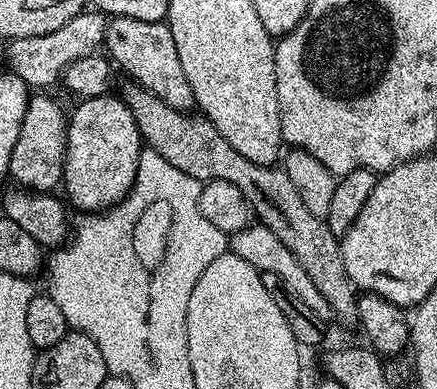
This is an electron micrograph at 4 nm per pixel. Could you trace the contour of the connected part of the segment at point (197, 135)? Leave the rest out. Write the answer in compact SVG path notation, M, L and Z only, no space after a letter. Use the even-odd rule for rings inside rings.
M127 84L121 91L121 97L129 112L133 112L140 139L150 149L165 156L173 168L181 168L181 172L193 176L201 184L213 180L229 180L229 184L237 184L245 200L249 200L254 217L262 226L269 228L269 232L273 232L273 236L277 236L293 256L297 256L301 268L305 268L309 280L316 285L317 292L329 301L334 317L351 326L358 323L358 293L345 270L340 239L328 228L326 219L314 216L301 201L286 170L278 165L262 166L253 164L253 160L245 160L245 156L241 156L241 152L237 152L237 148L233 148L233 144L229 144L229 140L225 140L225 136L221 136L206 117L190 118L190 113L167 106L143 86Z

